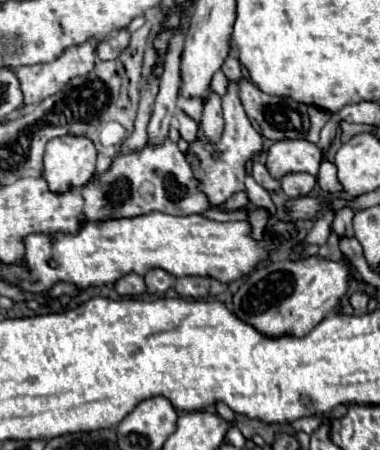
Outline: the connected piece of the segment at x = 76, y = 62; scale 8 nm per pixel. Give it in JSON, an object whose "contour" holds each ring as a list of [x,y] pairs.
{"contour":[[[88,39],[82,45],[68,47],[54,63],[38,63],[30,67],[18,67],[16,75],[22,85],[24,103],[36,103],[50,95],[56,95],[70,79],[86,75],[96,65],[96,41]]]}

